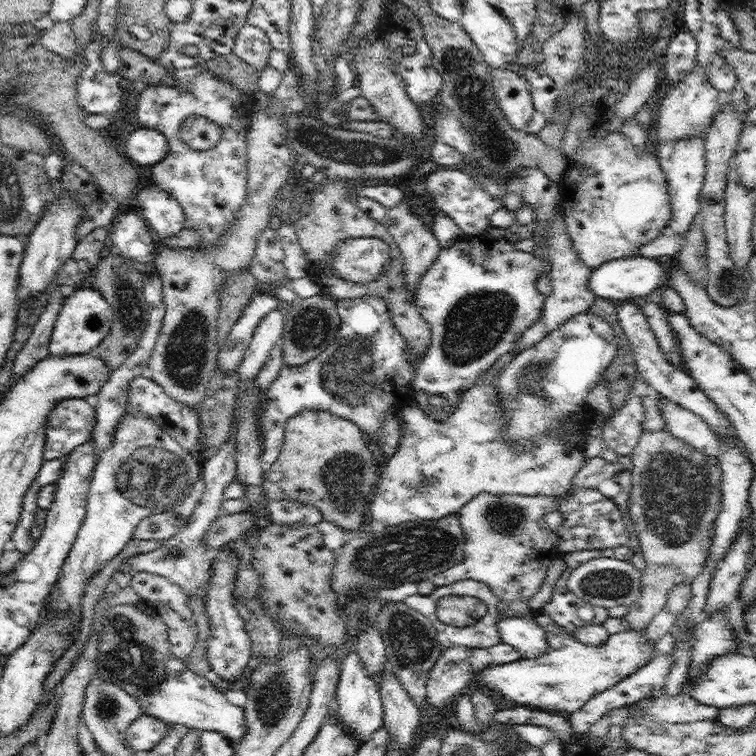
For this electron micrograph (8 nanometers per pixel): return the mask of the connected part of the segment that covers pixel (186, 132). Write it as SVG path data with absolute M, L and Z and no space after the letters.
M188 118L180 130L183 142L193 150L209 150L221 140L222 128L208 118Z

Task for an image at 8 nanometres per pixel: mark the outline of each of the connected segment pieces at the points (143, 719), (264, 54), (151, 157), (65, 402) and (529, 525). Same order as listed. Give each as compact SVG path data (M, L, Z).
M143 713L134 719L124 734L124 743L139 755L153 750L168 734L171 726L150 713Z
M247 22L238 31L233 53L258 72L262 72L264 66L268 64L270 50L272 50L271 42L260 27Z
M140 127L130 134L126 142L126 157L140 166L160 163L169 154L169 143L162 132Z
M68 397L56 403L47 417L44 458L54 460L92 438L96 408L83 398Z
M480 492L478 496L464 504L457 512L466 540L462 561L448 571L436 574L433 577L436 587L450 585L464 579L474 579L488 584L500 601L524 600L528 602L544 583L551 560L562 556L562 552L558 550L556 530L548 530L548 528L540 526L540 519L544 515L558 510L558 498L559 496L526 496Z

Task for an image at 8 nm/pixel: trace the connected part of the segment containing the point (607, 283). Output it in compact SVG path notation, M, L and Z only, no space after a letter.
M642 255L630 256L628 258L612 259L599 268L592 270L587 279L588 289L596 296L621 303L635 296L647 297L654 289L667 287L668 269L656 258L646 258Z

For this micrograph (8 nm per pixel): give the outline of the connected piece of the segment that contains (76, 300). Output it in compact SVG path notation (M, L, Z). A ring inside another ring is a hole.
M76 289L72 295L66 297L56 319L49 342L51 356L91 353L110 332L114 324L114 314L112 306L97 290Z

